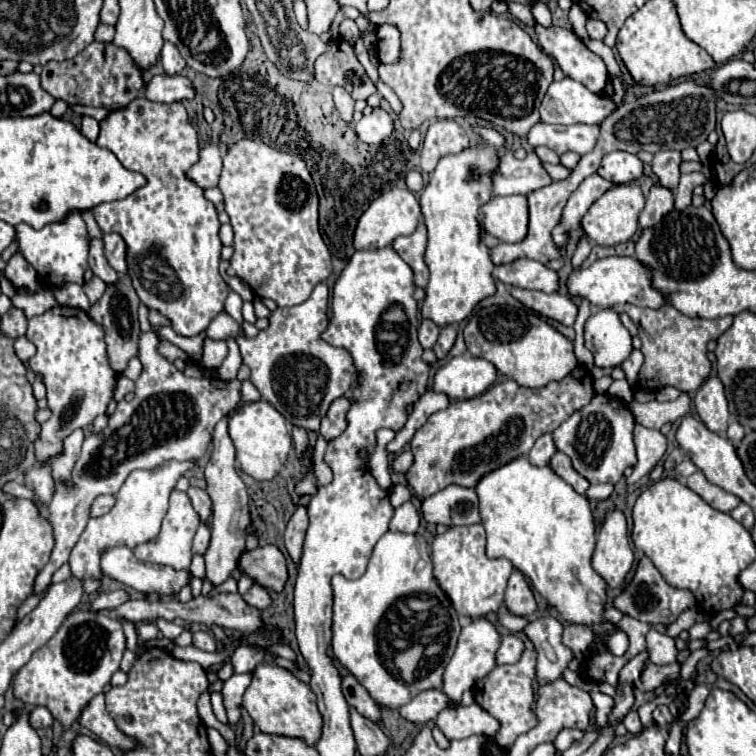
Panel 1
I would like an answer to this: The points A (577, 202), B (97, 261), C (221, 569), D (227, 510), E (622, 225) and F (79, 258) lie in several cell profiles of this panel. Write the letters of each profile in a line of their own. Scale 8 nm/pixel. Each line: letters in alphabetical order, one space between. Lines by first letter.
A
B
C D
E
F

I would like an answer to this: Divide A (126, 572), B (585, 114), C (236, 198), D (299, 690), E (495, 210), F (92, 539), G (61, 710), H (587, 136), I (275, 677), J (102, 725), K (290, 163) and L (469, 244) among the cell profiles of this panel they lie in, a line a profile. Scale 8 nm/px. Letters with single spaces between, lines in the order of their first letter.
A
B
C K
D I
E
F
G
H
J
L

